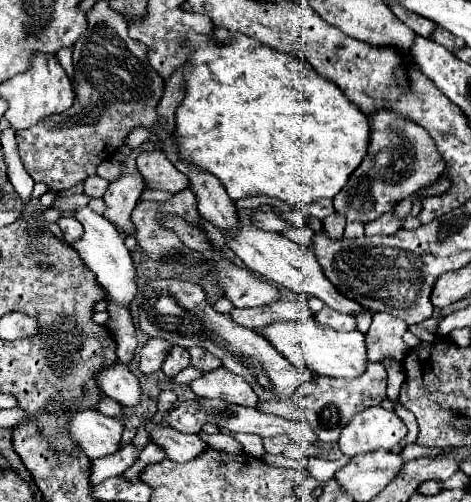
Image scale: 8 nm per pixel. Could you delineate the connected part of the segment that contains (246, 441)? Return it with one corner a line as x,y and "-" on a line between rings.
235,436
235,440
239,440
239,444
243,444
247,454
253,454
255,458
261,458
263,450
263,442
259,436

